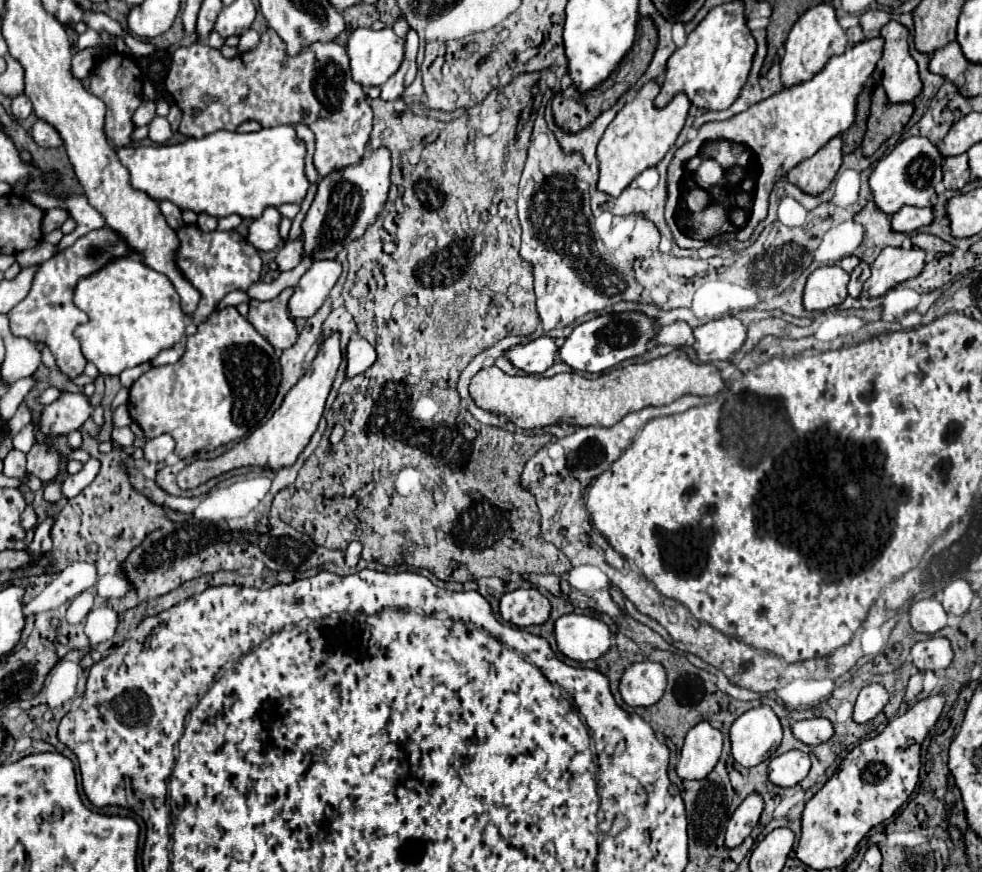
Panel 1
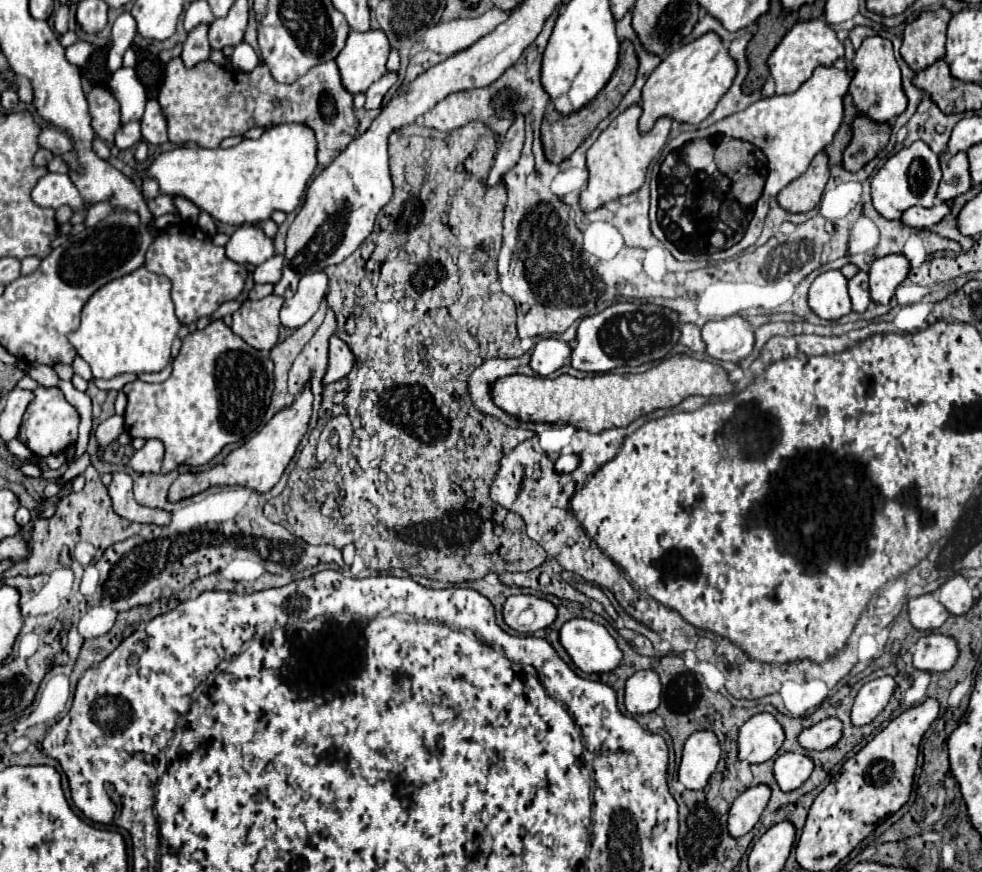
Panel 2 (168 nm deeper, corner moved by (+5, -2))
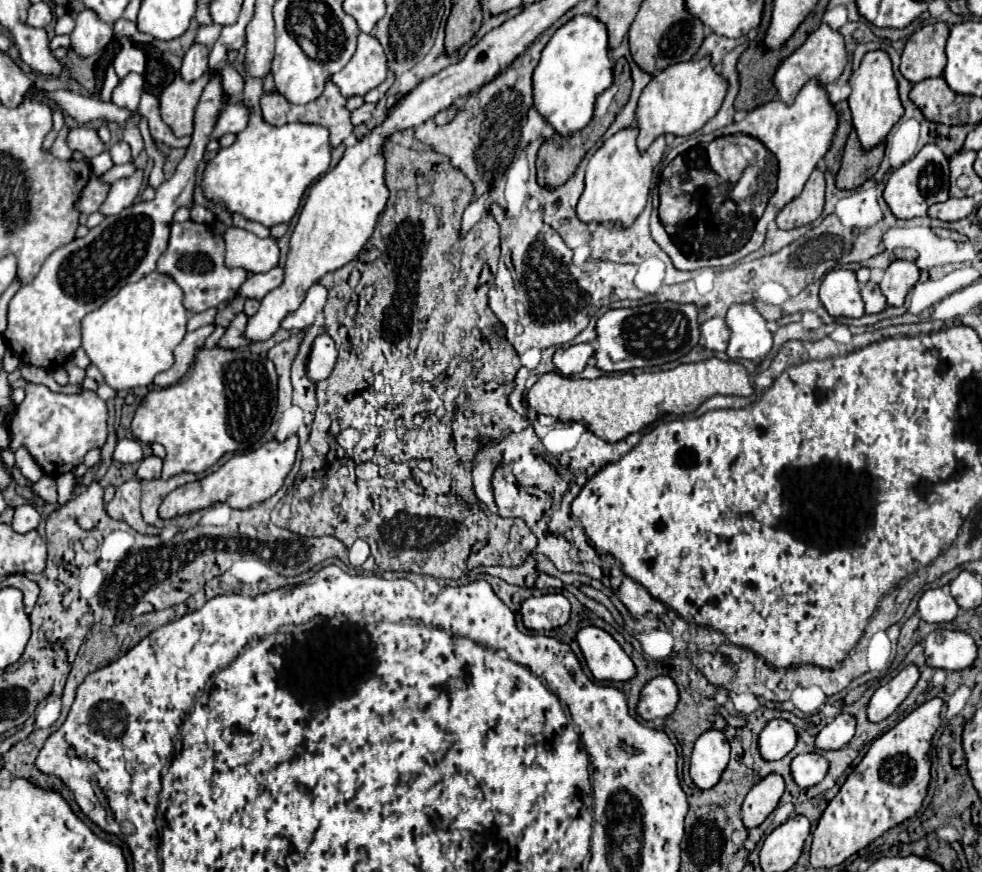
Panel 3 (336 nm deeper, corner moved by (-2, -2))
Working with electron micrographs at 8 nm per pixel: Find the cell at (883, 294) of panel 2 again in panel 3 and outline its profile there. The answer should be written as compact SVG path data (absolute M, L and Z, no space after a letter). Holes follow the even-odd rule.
M892 261L884 271L880 289L890 307L902 307L906 293L914 287L920 277L920 269L912 261Z

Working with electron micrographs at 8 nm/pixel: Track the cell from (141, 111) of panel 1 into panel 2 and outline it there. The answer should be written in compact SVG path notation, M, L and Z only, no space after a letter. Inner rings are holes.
M133 121L133 123L127 123L123 125L117 135L115 135L115 145L119 151L125 151L129 147L133 147L137 141L141 141L141 127L139 127L139 121Z

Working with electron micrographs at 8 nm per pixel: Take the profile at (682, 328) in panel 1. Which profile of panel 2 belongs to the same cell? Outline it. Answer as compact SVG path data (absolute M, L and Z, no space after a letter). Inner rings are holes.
M685 323L681 327L681 341L691 351L705 351L705 341L701 339L701 327L697 327L693 323Z

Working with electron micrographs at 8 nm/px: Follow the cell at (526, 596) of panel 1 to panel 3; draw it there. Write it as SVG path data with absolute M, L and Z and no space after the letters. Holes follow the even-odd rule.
M560 593L534 595L522 603L522 623L530 631L550 631L562 627L570 617L570 603Z

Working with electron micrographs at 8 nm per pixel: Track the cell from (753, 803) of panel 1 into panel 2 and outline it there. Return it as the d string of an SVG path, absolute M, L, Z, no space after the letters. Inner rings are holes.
M761 783L755 787L749 787L743 791L731 805L729 811L729 833L733 837L741 837L753 829L753 825L759 821L763 809L767 807L771 797L769 785Z

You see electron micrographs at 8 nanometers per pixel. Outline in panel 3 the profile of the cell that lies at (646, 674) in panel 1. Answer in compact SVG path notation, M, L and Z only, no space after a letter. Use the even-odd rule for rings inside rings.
M658 675L646 683L638 701L638 715L646 721L668 717L678 703L678 687L668 675Z

